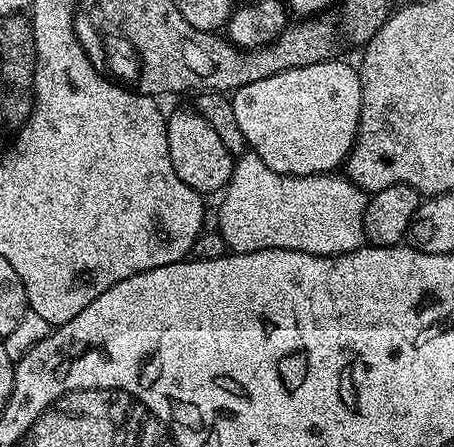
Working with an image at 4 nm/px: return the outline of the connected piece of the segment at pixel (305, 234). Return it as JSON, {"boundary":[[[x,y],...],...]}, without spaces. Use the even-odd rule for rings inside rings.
{"boundary":[[[246,151],[234,161],[232,178],[225,186],[217,214],[217,231],[232,253],[251,253],[261,249],[289,249],[316,256],[340,256],[355,252],[366,243],[363,213],[368,193],[355,186],[348,177],[323,175],[285,175],[271,170],[258,155]]]}

